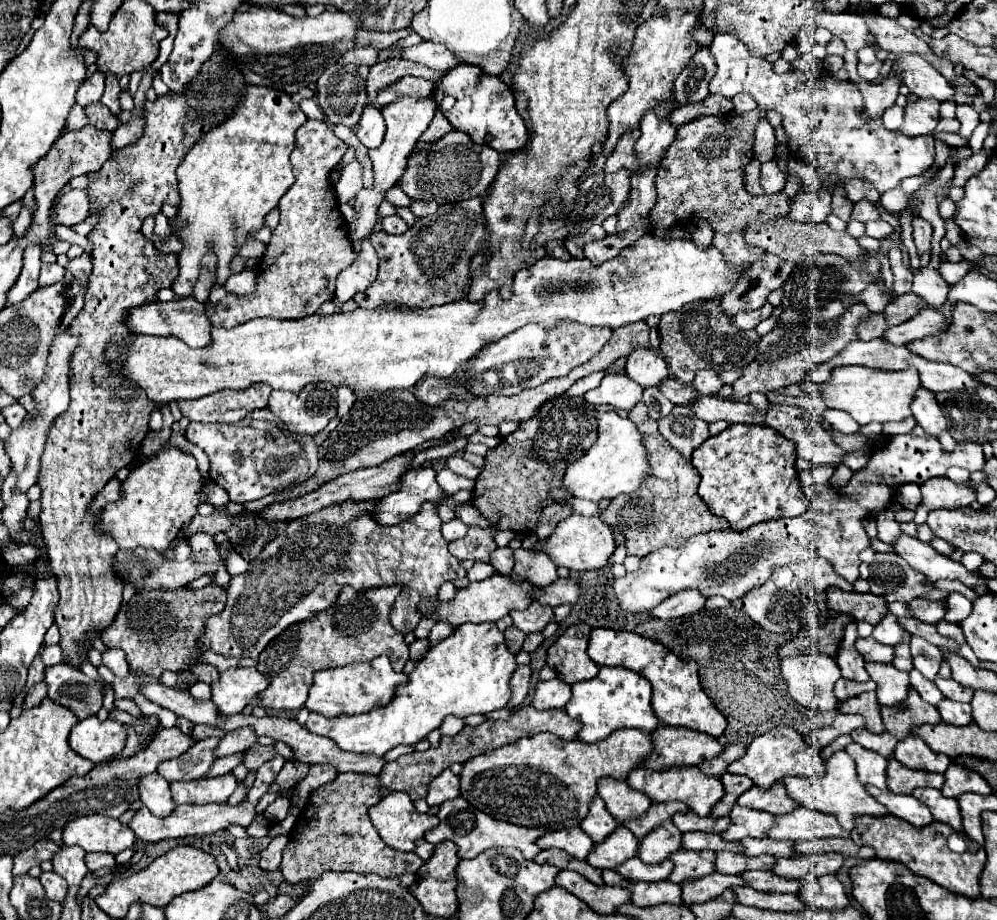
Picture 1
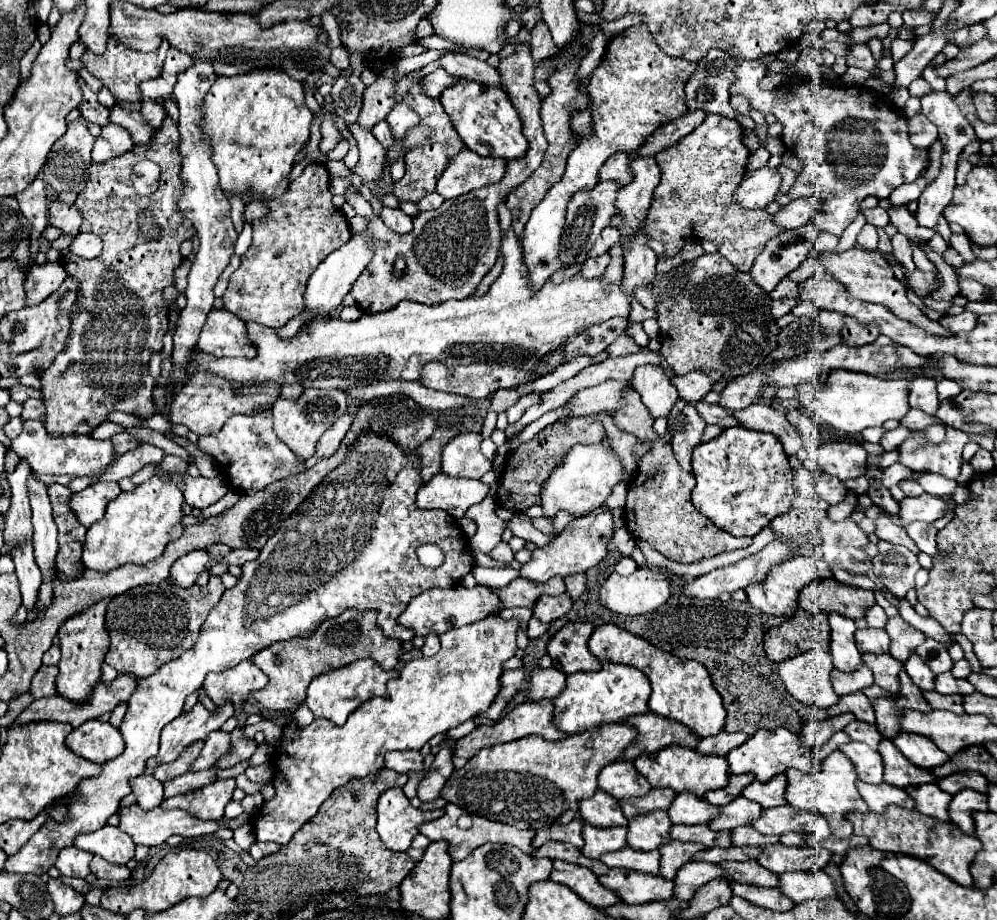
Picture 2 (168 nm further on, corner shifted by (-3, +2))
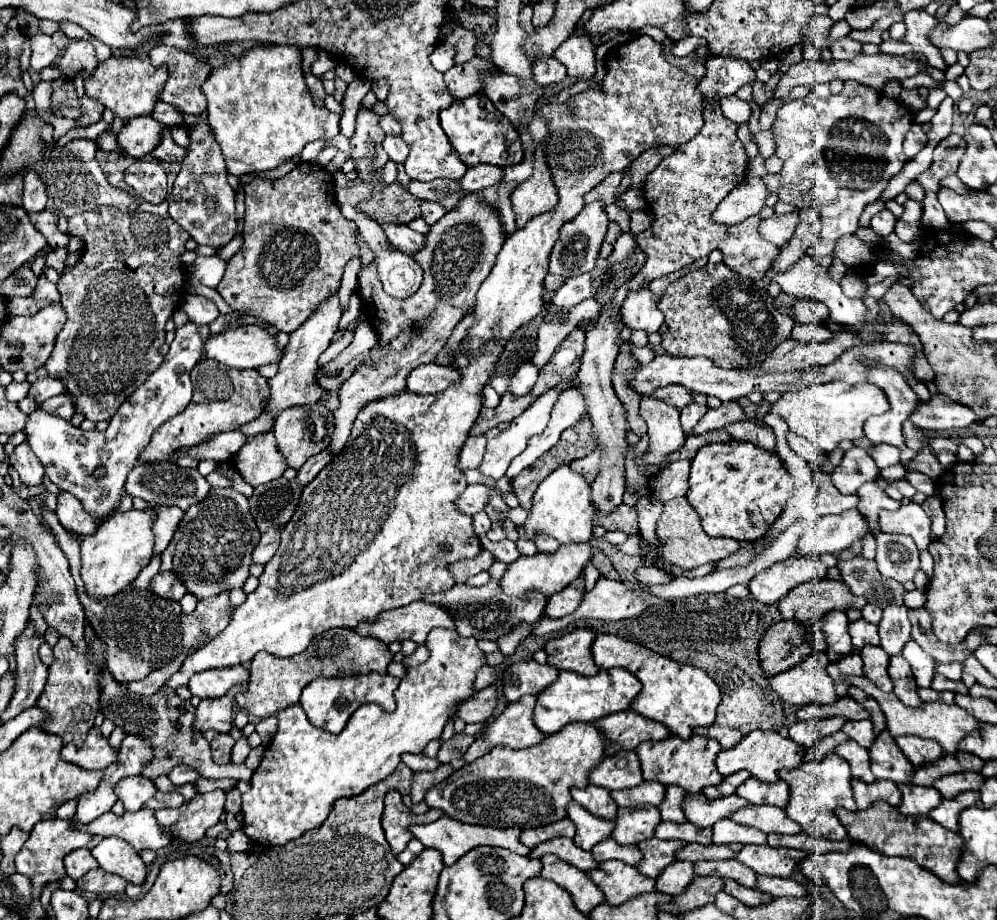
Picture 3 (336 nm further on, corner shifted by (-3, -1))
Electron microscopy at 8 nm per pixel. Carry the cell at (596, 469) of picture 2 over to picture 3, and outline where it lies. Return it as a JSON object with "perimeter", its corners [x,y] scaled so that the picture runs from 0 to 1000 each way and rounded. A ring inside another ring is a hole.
{"perimeter":[[[570,504],[558,509],[552,520],[546,520],[542,524],[536,543],[532,561],[526,570],[528,580],[550,580],[558,585],[562,591],[570,589],[590,589],[594,585],[594,546],[592,546],[592,526],[586,522],[584,515],[578,515]]]}

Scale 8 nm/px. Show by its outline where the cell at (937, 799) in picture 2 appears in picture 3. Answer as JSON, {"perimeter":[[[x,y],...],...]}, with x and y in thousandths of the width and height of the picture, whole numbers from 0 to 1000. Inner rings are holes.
{"perimeter":[[[911,852],[911,854],[901,854],[901,857],[905,861],[905,874],[901,880],[909,887],[919,887],[919,885],[931,887],[933,880],[937,880],[945,872],[943,861],[935,854]]]}

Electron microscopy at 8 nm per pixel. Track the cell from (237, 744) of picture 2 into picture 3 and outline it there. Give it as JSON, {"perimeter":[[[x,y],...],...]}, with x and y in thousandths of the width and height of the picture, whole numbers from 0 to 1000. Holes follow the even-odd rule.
{"perimeter":[[[219,798],[217,804],[213,807],[213,824],[217,830],[231,830],[231,820],[235,811],[235,802],[231,798]]]}

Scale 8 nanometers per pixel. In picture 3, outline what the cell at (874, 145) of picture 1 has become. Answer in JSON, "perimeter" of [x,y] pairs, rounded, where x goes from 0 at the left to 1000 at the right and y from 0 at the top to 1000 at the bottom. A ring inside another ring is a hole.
{"perimeter":[[[830,90],[820,91],[816,93],[806,107],[788,109],[788,111],[780,117],[780,128],[778,128],[776,137],[772,139],[772,141],[776,143],[778,170],[782,170],[784,176],[786,176],[786,183],[784,183],[784,187],[782,187],[782,193],[784,193],[784,196],[782,196],[782,204],[780,204],[780,215],[782,215],[782,220],[794,222],[794,224],[798,224],[800,228],[804,228],[804,226],[808,226],[808,224],[816,224],[816,226],[822,228],[822,235],[824,235],[824,254],[822,254],[820,263],[810,272],[812,278],[830,278],[830,276],[835,276],[841,259],[845,259],[847,254],[857,254],[859,248],[861,248],[861,237],[863,237],[867,224],[869,224],[871,220],[881,217],[881,215],[885,213],[885,209],[889,207],[891,198],[893,198],[899,189],[903,189],[903,187],[907,185],[909,176],[911,176],[909,167],[905,165],[905,154],[907,154],[907,148],[909,148],[915,130],[917,130],[917,128],[915,128],[915,122],[911,124],[905,113],[902,114],[899,109],[890,105],[886,100],[885,102],[881,102],[881,100],[873,98],[873,96],[869,96],[869,100],[867,100],[867,96],[861,96],[861,93],[863,93],[863,91],[859,91],[859,96],[847,96],[841,104],[834,104],[837,102],[834,101]],[[871,159],[875,159],[875,161],[871,161]],[[871,163],[875,163],[875,172],[869,170]]]}

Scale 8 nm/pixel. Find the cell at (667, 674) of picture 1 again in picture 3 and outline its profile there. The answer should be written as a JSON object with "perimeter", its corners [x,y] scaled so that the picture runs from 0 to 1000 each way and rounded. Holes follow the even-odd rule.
{"perimeter":[[[602,689],[594,700],[594,715],[602,726],[622,724],[632,728],[638,737],[642,737],[646,746],[646,757],[638,757],[634,763],[634,772],[664,785],[674,793],[676,800],[690,804],[700,789],[714,789],[718,783],[718,772],[724,763],[724,754],[720,743],[702,726],[692,722],[680,722],[668,713],[662,713],[634,696],[614,689]]]}

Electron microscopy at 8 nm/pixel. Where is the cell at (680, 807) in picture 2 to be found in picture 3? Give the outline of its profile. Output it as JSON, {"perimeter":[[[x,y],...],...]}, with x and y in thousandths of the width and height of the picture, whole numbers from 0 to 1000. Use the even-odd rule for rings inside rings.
{"perimeter":[[[670,854],[668,857],[668,867],[666,872],[662,874],[662,885],[664,885],[664,891],[668,893],[688,893],[688,885],[686,885],[686,867],[688,867],[688,859],[682,857],[682,854]]]}

